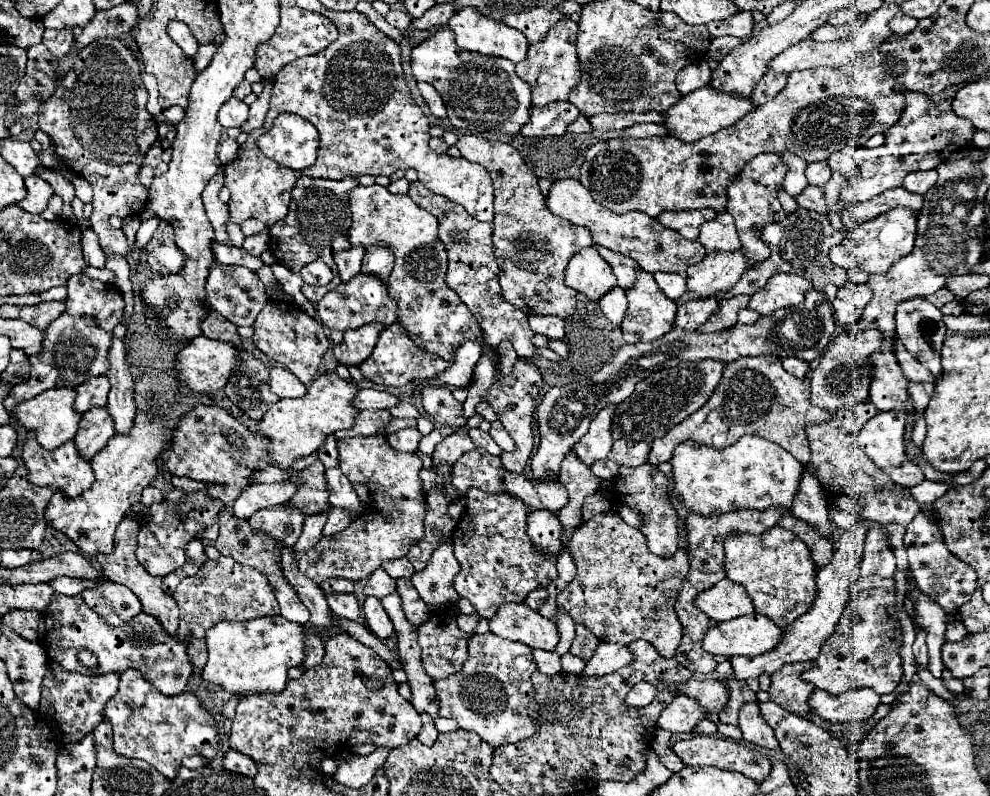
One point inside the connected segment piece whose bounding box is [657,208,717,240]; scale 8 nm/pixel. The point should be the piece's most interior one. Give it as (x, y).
(687, 223)

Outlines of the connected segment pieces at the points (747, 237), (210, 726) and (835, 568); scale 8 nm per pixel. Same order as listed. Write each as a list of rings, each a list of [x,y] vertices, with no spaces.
[[[759,154],[745,164],[741,174],[727,186],[727,212],[735,218],[741,248],[753,258],[753,264],[769,258],[769,248],[761,246],[761,228],[767,222],[781,222],[787,214],[781,208],[777,194],[783,188],[787,166],[779,154]]]
[[[135,668],[121,672],[121,686],[107,702],[103,716],[113,726],[113,748],[117,754],[145,760],[169,780],[175,778],[185,756],[201,754],[213,758],[217,754],[219,726],[213,712],[193,692],[181,692],[177,696],[161,694]]]
[[[857,524],[853,530],[847,530],[835,542],[833,560],[817,572],[817,598],[815,598],[813,606],[809,608],[809,612],[787,626],[787,632],[783,632],[783,640],[781,640],[781,646],[777,646],[777,650],[771,650],[769,654],[761,654],[757,658],[749,658],[749,656],[733,658],[733,678],[735,680],[743,682],[749,678],[759,678],[761,674],[771,676],[783,664],[807,662],[807,660],[811,662],[819,656],[821,644],[833,634],[833,630],[841,618],[841,612],[845,610],[845,604],[849,598],[849,584],[857,580],[857,570],[859,570],[859,562],[861,562],[861,554],[863,554],[863,544],[865,544],[865,534],[867,534],[867,530]]]

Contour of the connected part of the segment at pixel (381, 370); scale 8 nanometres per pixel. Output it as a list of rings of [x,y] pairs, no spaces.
[[[389,326],[379,334],[377,346],[373,354],[359,366],[363,376],[379,386],[405,386],[411,380],[429,380],[437,374],[445,372],[449,366],[455,364],[455,354],[451,360],[443,360],[437,354],[429,354],[427,350],[421,350],[403,330],[403,326]]]

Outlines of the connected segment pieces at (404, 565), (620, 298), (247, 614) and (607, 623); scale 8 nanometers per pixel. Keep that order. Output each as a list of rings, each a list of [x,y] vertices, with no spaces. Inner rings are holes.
[[[407,558],[385,560],[385,562],[381,564],[381,568],[383,568],[389,576],[393,576],[395,580],[397,580],[397,578],[411,578],[411,574],[415,572],[415,570],[413,570],[413,566],[411,566],[411,562],[409,562]]]
[[[619,286],[611,288],[601,300],[599,306],[603,310],[603,314],[613,322],[619,324],[623,320],[623,314],[627,312],[627,298],[625,298],[625,290],[621,290]]]
[[[219,556],[217,560],[207,560],[195,576],[187,576],[177,590],[173,592],[173,598],[179,606],[179,630],[177,638],[189,636],[189,658],[195,666],[195,672],[201,672],[207,662],[207,644],[205,644],[205,632],[215,626],[221,620],[249,620],[255,616],[273,616],[279,614],[277,600],[273,596],[273,590],[267,584],[267,578],[263,572],[241,566],[239,562],[233,562],[233,558]]]
[[[605,512],[593,516],[591,520],[587,520],[583,526],[575,530],[569,542],[569,550],[577,566],[577,576],[563,592],[559,592],[557,606],[569,612],[575,622],[589,626],[599,640],[631,644],[641,638],[641,640],[649,640],[665,658],[673,658],[683,638],[683,628],[675,612],[675,602],[685,582],[685,576],[691,568],[687,548],[679,548],[673,558],[655,556],[647,548],[647,542],[639,530],[627,526],[617,514]]]

